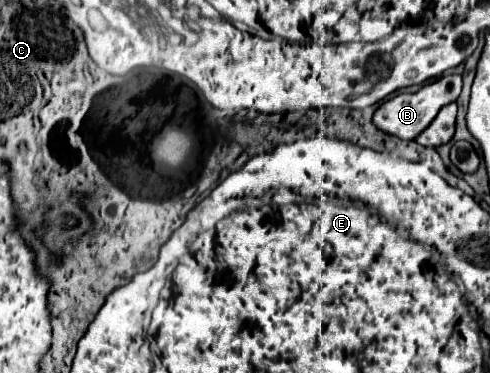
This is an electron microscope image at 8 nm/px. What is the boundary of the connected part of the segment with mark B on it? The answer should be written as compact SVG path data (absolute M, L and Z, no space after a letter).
M449 74L449 76L441 76L439 80L435 80L431 84L425 84L419 92L401 92L401 94L393 96L391 100L385 100L377 108L373 122L379 130L383 130L387 134L393 134L401 140L415 140L435 120L435 116L439 114L439 110L443 106L447 106L459 98L461 86L463 86L461 74Z

